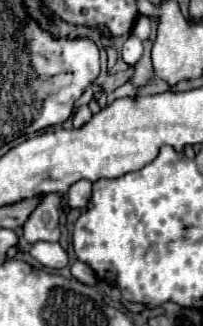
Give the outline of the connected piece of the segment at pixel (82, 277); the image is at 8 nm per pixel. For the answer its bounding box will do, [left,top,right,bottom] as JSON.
[71,260,97,286]

